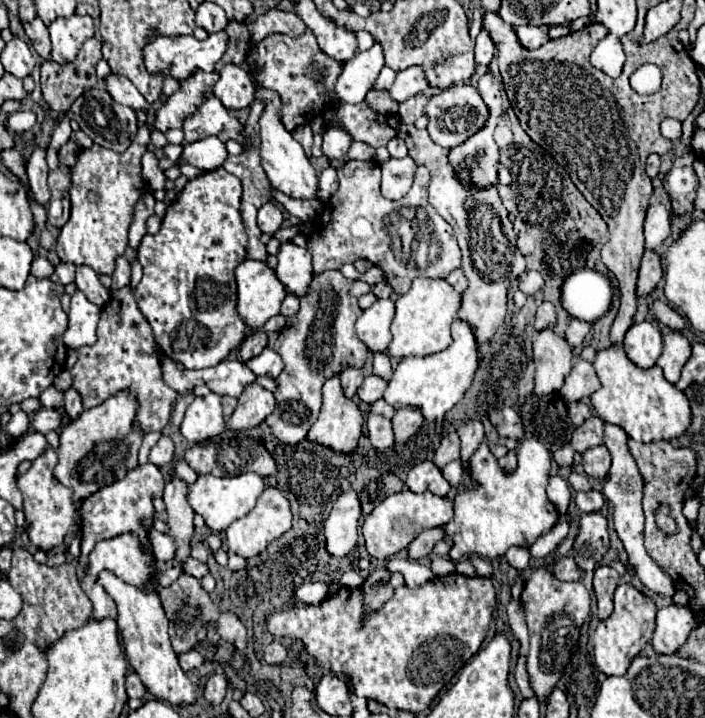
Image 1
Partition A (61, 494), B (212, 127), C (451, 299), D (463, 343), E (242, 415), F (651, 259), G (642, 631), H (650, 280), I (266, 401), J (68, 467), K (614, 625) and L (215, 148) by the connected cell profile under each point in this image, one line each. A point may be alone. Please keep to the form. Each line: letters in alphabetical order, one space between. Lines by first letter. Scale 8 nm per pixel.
A
B
C
D
E I
F H
G K
J
L

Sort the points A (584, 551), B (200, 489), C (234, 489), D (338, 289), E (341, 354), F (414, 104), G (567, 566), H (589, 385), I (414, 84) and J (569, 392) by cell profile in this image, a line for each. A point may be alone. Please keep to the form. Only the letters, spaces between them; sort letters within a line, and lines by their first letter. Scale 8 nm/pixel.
A
B C
D E
F
G
H J
I

